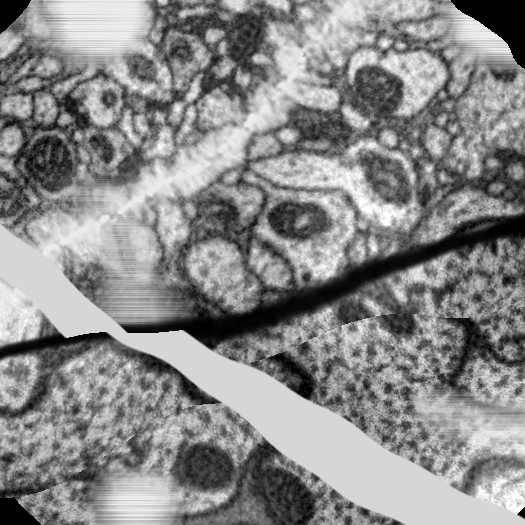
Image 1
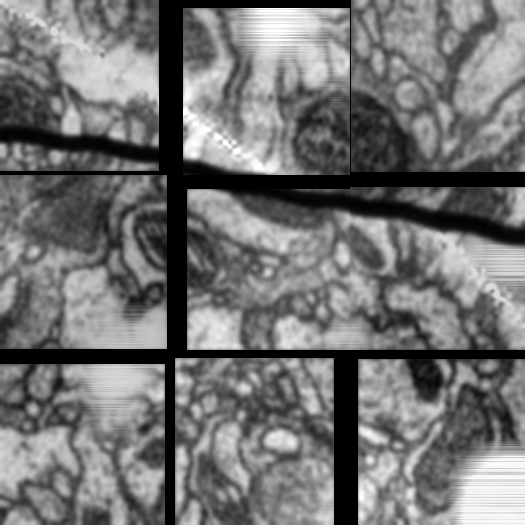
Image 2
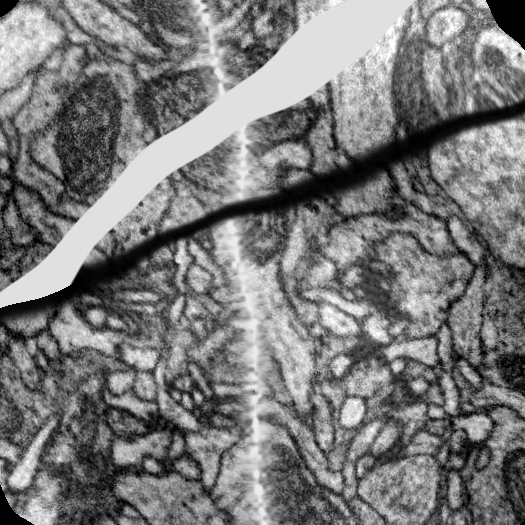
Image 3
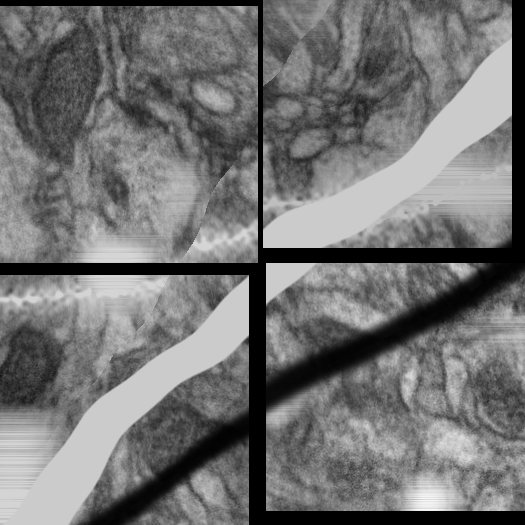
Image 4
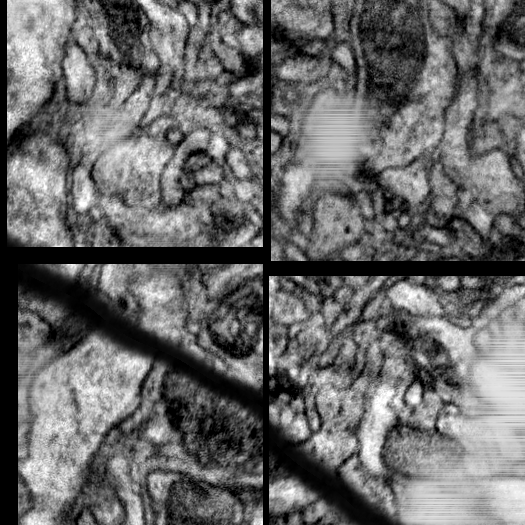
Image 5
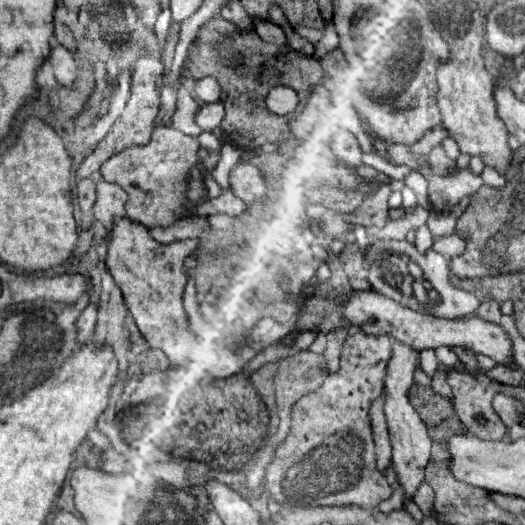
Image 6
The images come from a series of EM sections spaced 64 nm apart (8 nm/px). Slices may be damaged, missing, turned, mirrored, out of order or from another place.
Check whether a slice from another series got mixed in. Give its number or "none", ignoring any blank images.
1

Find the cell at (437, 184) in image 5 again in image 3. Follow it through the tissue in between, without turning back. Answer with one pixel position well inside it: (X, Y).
(186, 466)

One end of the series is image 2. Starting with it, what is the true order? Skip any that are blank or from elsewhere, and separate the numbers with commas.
2, 4, 6, 3, 5

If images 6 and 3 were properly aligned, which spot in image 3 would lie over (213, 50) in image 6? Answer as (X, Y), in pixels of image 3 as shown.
(433, 410)

